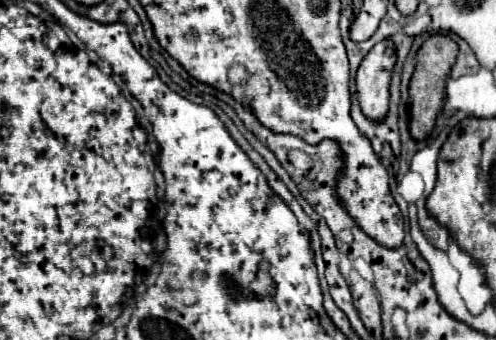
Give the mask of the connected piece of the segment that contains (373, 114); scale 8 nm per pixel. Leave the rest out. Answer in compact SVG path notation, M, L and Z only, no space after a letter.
M391 40L375 44L357 68L357 96L369 120L381 120L389 108L389 82L395 66L395 46Z

